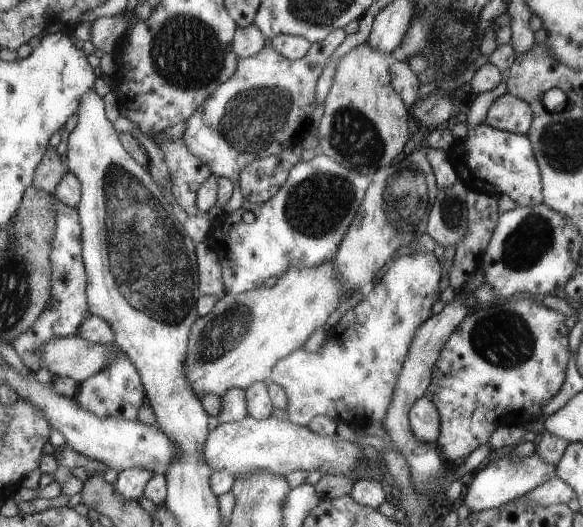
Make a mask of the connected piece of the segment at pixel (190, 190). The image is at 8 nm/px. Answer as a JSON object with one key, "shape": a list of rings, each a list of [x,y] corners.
{"shape":[[[156,135],[152,138],[163,152],[173,183],[171,193],[176,203],[188,216],[194,216],[199,213],[196,206],[196,193],[200,185],[211,175],[211,168],[200,158],[189,153],[188,147],[181,138],[166,142],[159,142]]]}

